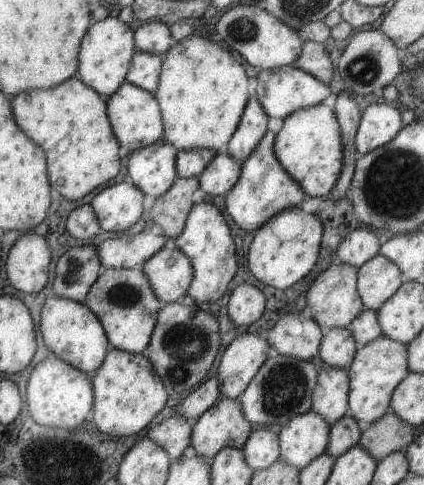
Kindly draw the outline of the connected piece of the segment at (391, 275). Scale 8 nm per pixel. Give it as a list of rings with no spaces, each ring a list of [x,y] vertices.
[[[380,253],[357,268],[357,293],[366,309],[377,311],[403,281],[398,266]]]

